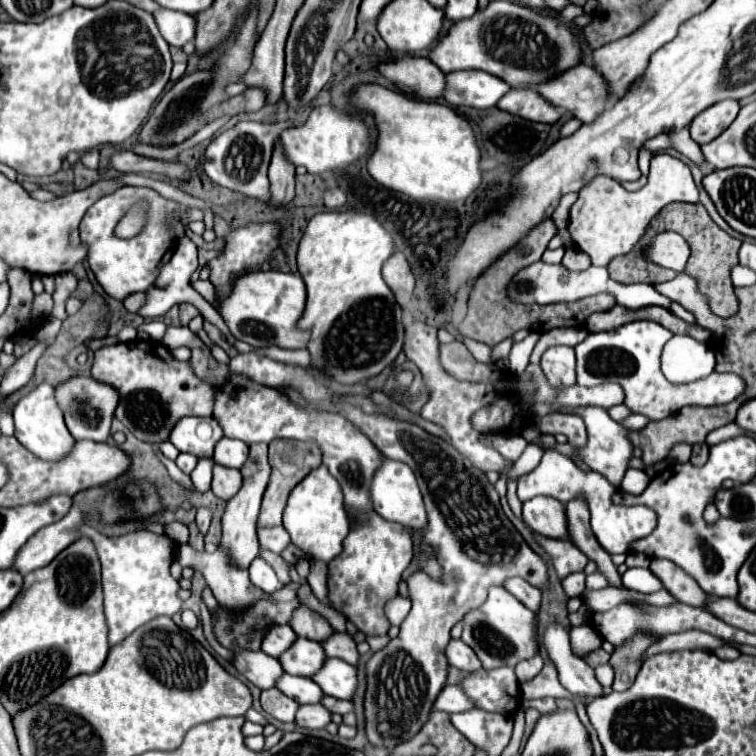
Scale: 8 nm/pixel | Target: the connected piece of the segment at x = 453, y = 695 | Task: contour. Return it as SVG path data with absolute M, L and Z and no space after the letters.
M448 684L444 686L444 690L440 692L436 704L433 705L432 711L444 710L444 712L466 712L466 710L472 710L476 708L474 702L464 694L462 686L458 684Z

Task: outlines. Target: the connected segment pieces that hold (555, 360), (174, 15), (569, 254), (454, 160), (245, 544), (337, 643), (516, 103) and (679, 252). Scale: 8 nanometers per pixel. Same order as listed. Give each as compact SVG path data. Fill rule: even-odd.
M554 346L548 348L542 356L540 368L548 380L548 384L556 390L568 388L576 384L576 356L570 346Z
M160 8L158 12L154 12L154 20L156 20L158 30L162 32L162 38L170 46L184 46L196 34L194 16L184 14L184 12Z
M569 247L565 251L562 263L568 270L582 271L590 266L590 258L581 250Z
M356 84L350 104L374 116L378 140L366 168L378 184L418 200L444 202L466 200L480 186L480 150L474 132L450 106L406 98L380 84Z
M264 442L250 446L248 460L240 472L244 476L244 484L238 490L238 494L234 494L234 498L228 500L228 506L222 516L222 548L228 552L228 558L236 568L248 568L250 562L260 552L260 544L258 544L258 536L256 536L256 520L258 520L258 512L260 512L262 494L264 494L268 478L270 478L270 466L268 466Z
M334 632L330 638L326 638L324 642L320 642L326 656L334 656L334 658L340 658L352 666L356 666L358 662L358 650L356 650L356 642L348 636L348 634L338 634Z
M512 88L498 100L496 108L524 120L542 124L554 124L560 118L560 112L530 88Z
M660 232L652 240L652 244L646 250L646 260L666 266L678 272L678 268L686 266L686 260L690 256L690 248L686 240L676 232Z

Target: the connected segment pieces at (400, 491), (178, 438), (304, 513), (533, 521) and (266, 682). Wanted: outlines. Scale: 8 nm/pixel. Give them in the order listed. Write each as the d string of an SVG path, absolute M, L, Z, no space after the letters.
M384 458L382 466L374 474L372 490L370 492L372 492L374 510L384 520L398 522L398 524L404 524L404 526L410 526L410 528L424 528L428 524L426 510L424 510L424 500L422 500L422 494L420 494L418 484L416 484L416 476L414 476L414 472L410 470L408 464Z
M186 416L176 422L170 432L170 442L196 458L210 458L216 442L224 436L222 426L214 416Z
M324 464L310 470L310 474L292 490L284 508L284 528L290 534L292 544L312 558L330 562L334 556L338 556L338 552L342 552L342 540L350 532L350 520L344 510L340 484Z
M536 496L526 500L522 504L522 520L534 534L546 538L568 538L566 508L554 498Z
M254 650L234 652L232 666L260 690L272 688L280 678L280 674L284 672L276 658L270 658L268 654L254 652Z

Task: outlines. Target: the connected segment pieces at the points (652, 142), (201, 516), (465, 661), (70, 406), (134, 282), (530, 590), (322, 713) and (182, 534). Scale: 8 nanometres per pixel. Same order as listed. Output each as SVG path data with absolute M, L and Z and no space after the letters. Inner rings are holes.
M660 134L660 136L650 138L644 146L646 146L648 150L652 150L652 152L660 152L660 150L668 150L668 148L672 148L672 140L670 140L668 134Z
M201 507L196 512L196 526L198 526L198 530L200 530L200 534L206 534L208 532L208 524L210 524L210 520L208 520L211 516L211 512L208 508Z
M452 640L446 648L446 656L448 656L450 666L456 666L464 672L476 672L482 668L474 650L468 644L464 644L462 640Z
M72 376L54 388L54 398L64 414L64 422L76 440L106 442L110 436L110 424L118 406L118 390L110 384L96 382L92 376Z
M124 186L124 188L116 190L114 194L100 198L86 212L86 216L80 224L80 238L88 244L88 264L108 296L112 296L116 300L124 300L126 296L130 296L134 292L146 292L154 284L154 280L160 274L160 268L172 258L172 254L176 250L176 238L166 228L166 218L170 214L178 214L180 210L186 210L186 206L170 202L150 188ZM140 202L148 204L148 212L146 212L148 220L146 220L142 232L130 240L118 240L114 236L116 224L126 216L126 212L134 204L140 204Z
M510 578L510 582L506 582L504 588L510 594L514 594L532 612L540 610L540 606L542 606L542 592L538 588L534 588L534 586L530 586L526 580L522 580L522 578Z
M306 704L298 708L294 722L302 728L324 728L330 722L330 712L322 704Z
M172 522L172 524L166 524L164 526L166 534L176 540L178 544L186 544L188 542L188 528L182 524L182 522Z

